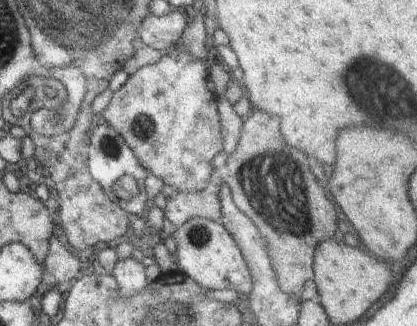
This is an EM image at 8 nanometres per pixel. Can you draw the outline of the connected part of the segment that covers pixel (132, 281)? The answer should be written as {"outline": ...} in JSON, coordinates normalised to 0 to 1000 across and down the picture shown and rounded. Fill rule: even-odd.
{"outline":[[[317,788],[283,801],[266,844],[293,914],[317,914],[360,874],[341,801],[333,804]]]}

